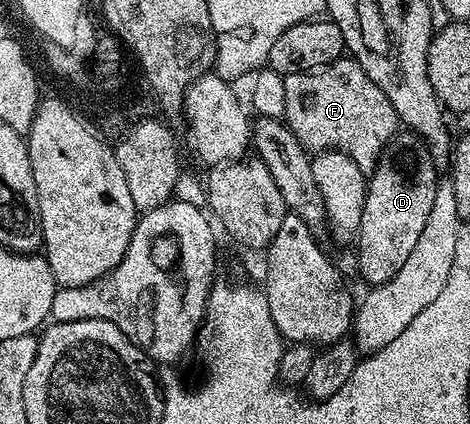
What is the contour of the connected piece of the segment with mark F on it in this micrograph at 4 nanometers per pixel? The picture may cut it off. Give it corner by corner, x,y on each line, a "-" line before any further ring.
344,55
325,69
316,69
314,73
289,73
284,76
285,107
282,120
297,135
303,148
312,154
325,153
328,150
348,153
361,167
364,175
374,169
383,149
400,128
399,116
393,111
393,103
385,99
385,91
365,75
363,68
355,58

